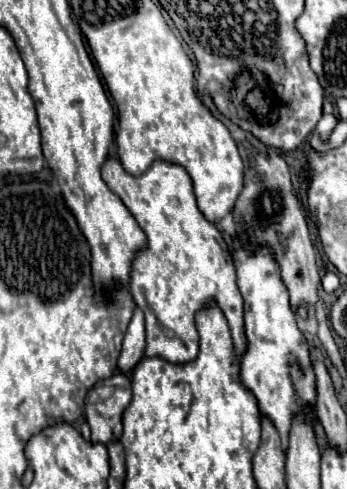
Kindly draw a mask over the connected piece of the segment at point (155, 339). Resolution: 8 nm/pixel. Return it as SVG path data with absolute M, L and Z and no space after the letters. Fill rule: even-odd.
M106 160L102 168L104 182L108 188L124 202L130 214L136 218L138 226L144 230L148 238L148 246L140 250L138 258L132 266L130 278L130 294L138 308L142 308L146 316L146 352L144 358L160 356L172 364L186 364L198 356L198 332L194 324L194 316L198 310L206 308L208 302L214 302L222 314L226 316L234 340L234 358L240 360L246 350L246 336L244 336L244 300L236 286L236 270L232 262L232 254L214 224L210 224L196 206L196 196L192 188L192 180L182 166L156 160L148 174L140 178L130 176L118 160Z

